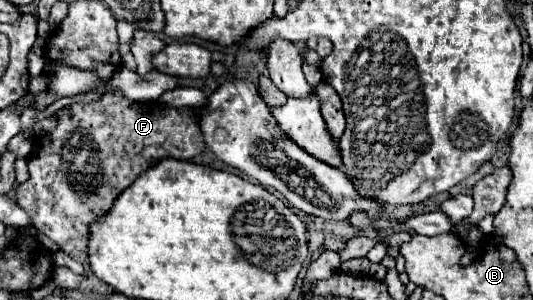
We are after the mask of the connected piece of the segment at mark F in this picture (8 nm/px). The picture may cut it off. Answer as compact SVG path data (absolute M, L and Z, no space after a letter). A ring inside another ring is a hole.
M108 92L92 104L78 102L58 110L54 116L56 116L56 128L52 132L46 132L42 138L38 138L38 142L34 142L36 152L28 156L30 178L16 186L16 202L30 216L34 228L46 234L52 242L56 242L60 250L66 252L76 262L84 262L88 256L90 224L98 216L106 214L114 204L116 196L124 188L128 188L148 166L162 160L164 156L190 160L204 150L202 134L196 122L192 120L190 112L186 108L182 110L168 108L168 106L164 108L160 102L132 104L126 102L126 98L122 98L120 94Z

